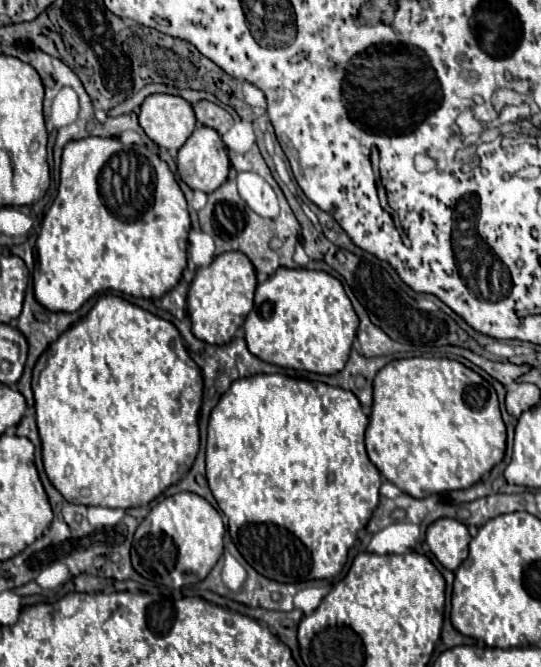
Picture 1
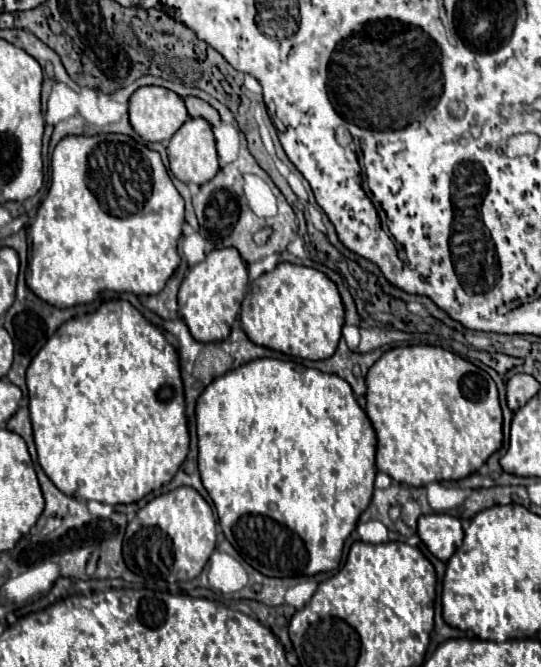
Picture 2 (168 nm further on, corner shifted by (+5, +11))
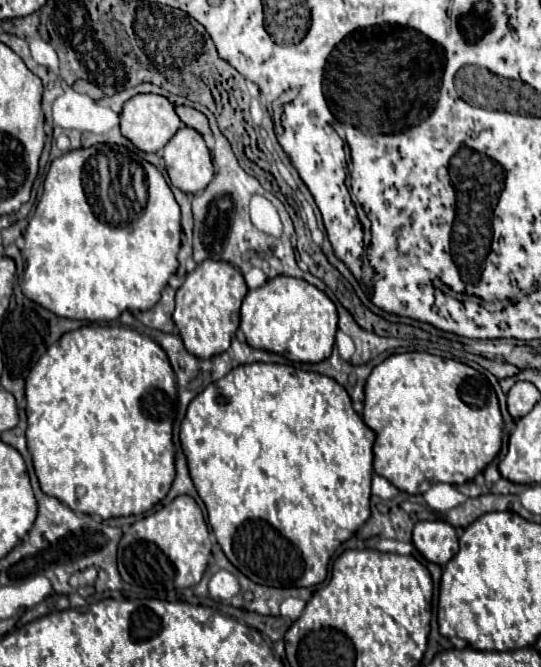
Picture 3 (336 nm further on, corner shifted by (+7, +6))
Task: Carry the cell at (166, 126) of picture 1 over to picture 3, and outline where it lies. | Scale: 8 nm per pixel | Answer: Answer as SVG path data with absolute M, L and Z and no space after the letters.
M136 94L132 96L120 114L120 128L122 134L140 150L144 152L160 152L168 140L178 132L180 128L180 118L174 110L174 106L168 102L168 98L158 96L158 94Z

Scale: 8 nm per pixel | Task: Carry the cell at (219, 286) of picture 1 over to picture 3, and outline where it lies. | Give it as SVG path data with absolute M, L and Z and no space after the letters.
M204 260L186 276L184 284L176 292L176 310L172 318L190 354L198 358L212 358L228 350L240 324L240 304L246 292L248 286L240 270L224 260Z

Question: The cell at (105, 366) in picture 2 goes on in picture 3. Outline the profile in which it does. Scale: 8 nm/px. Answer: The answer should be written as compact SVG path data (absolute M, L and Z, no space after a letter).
M88 323L78 330L72 330L68 334L62 334L60 342L52 344L42 358L36 362L36 366L30 370L26 378L26 416L27 429L26 440L28 450L34 460L34 470L40 482L40 488L48 494L70 506L74 512L86 512L86 514L98 514L102 518L114 518L114 516L130 516L130 514L142 514L150 510L154 504L158 504L170 490L176 468L174 468L174 442L172 442L172 422L176 416L176 376L168 362L168 356L160 348L158 342L154 342L148 336L138 334L133 328L124 328L116 323L100 325Z

